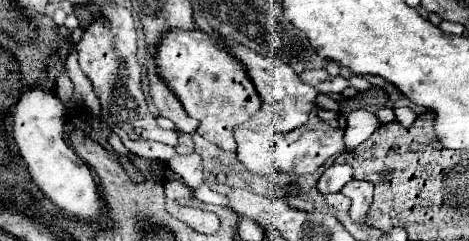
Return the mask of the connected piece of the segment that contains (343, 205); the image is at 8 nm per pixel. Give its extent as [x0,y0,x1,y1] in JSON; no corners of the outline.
[324,191,350,211]

